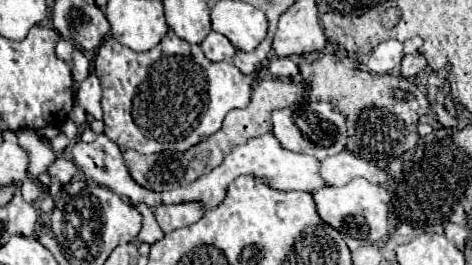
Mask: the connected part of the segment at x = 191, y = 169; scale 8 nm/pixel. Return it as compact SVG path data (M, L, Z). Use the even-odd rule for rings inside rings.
M283 78L261 80L253 88L249 106L243 108L243 110L231 110L225 116L223 126L215 134L211 134L209 138L205 138L203 142L199 142L197 146L185 150L181 156L179 156L179 152L175 152L175 154L151 154L151 156L145 156L145 154L139 154L135 150L125 150L123 152L125 166L127 166L129 174L131 174L131 178L139 186L143 186L147 190L163 192L163 190L173 190L177 186L185 186L185 184L197 180L201 174L207 174L209 170L217 168L223 162L225 154L229 154L229 150L233 146L245 144L249 138L255 138L255 136L271 132L271 112L295 104L297 100L303 98L303 94L305 94L305 88L301 84L291 82L291 80L283 80Z

